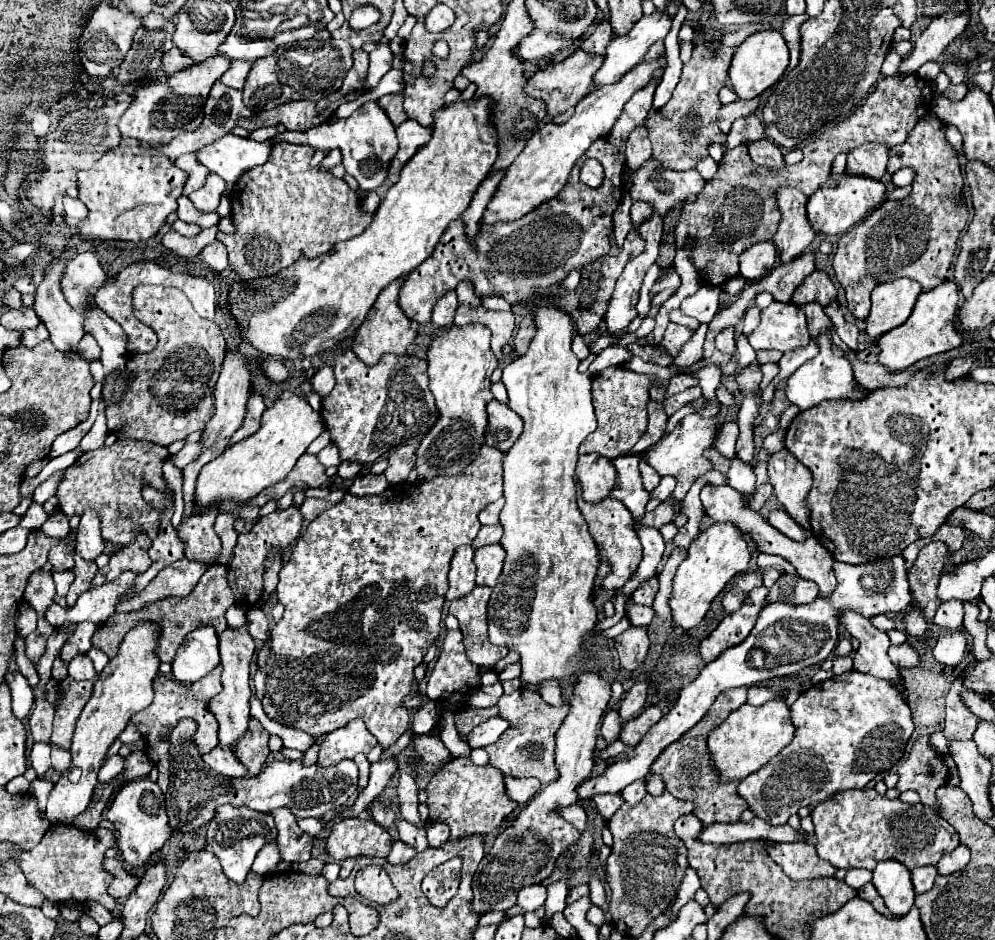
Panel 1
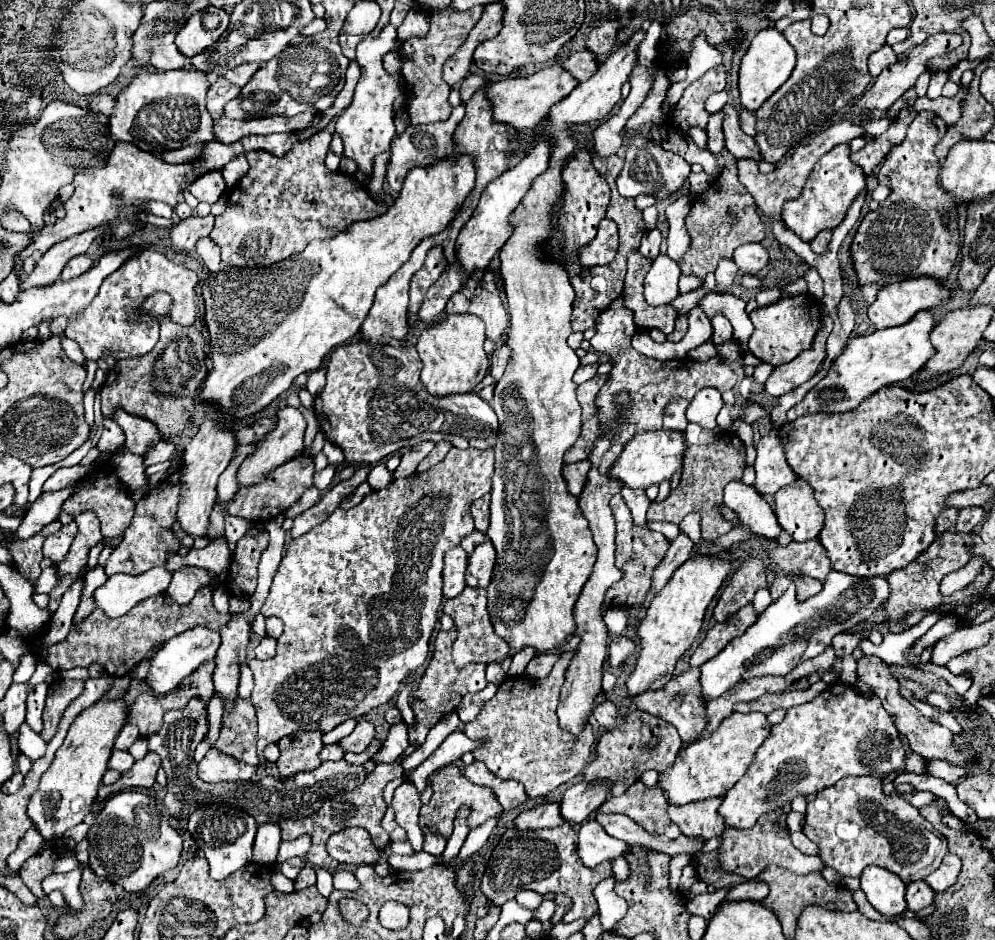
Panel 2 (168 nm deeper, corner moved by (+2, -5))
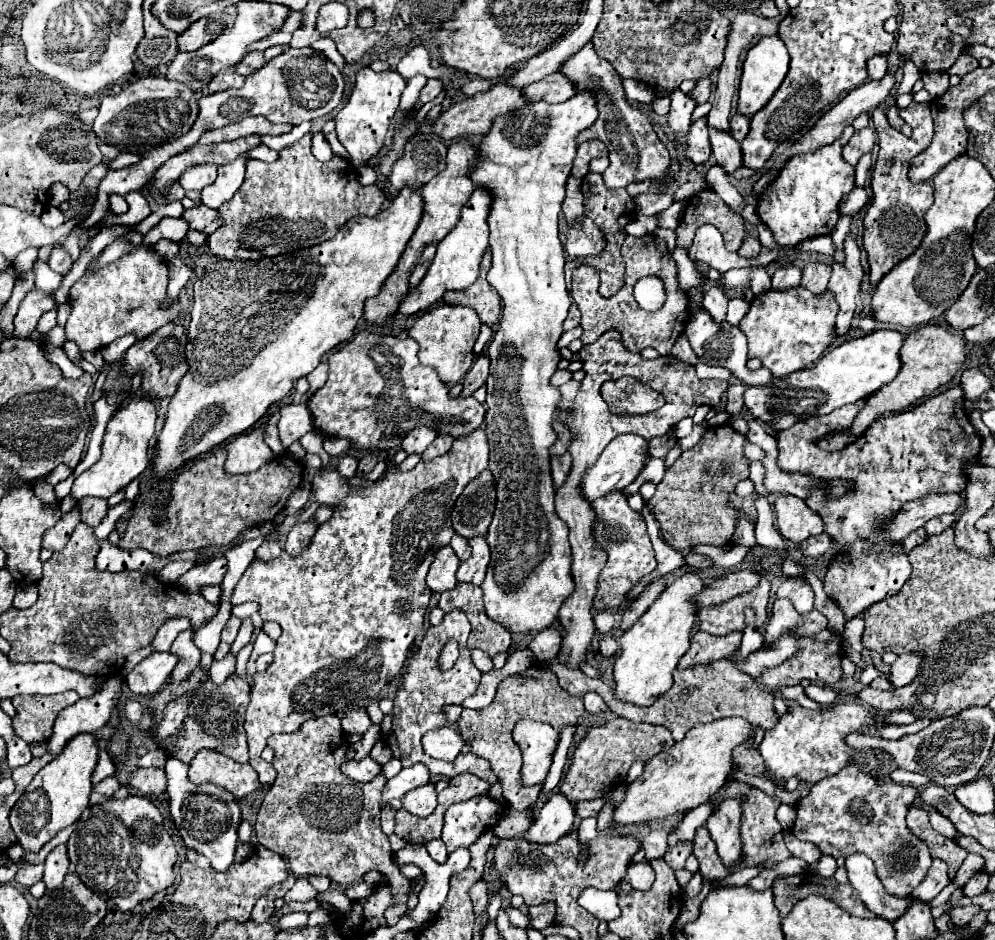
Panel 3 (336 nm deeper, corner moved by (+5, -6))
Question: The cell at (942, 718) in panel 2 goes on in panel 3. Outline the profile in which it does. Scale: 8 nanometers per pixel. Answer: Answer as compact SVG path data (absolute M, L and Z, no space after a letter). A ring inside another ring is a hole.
M895 710L890 712L885 716L885 722L887 724L894 725L907 725L914 722L918 722L920 718L918 716L913 715L911 712Z

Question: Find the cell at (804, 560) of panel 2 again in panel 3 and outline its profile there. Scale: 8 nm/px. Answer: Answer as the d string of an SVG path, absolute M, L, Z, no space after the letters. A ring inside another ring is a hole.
M822 532L822 534L818 534L818 536L812 536L812 538L804 540L800 546L802 546L806 558L818 560L818 558L822 558L822 556L830 550L830 538Z

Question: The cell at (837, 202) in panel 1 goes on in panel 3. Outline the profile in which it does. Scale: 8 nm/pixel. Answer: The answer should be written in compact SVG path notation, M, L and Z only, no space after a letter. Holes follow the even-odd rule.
M848 126L840 140L818 150L794 156L786 162L780 176L764 190L758 202L758 214L762 222L774 232L774 238L782 246L796 246L804 240L830 234L840 218L840 202L854 188L854 166L842 158L842 148L850 142L854 128Z

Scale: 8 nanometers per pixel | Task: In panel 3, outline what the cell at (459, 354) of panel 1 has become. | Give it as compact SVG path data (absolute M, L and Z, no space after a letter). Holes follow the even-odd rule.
M436 306L428 312L424 312L414 326L410 328L410 338L414 338L420 344L420 352L418 358L424 366L432 366L440 380L444 380L446 384L456 384L462 382L464 376L468 374L468 370L474 364L474 342L480 334L480 318L472 308L466 306Z

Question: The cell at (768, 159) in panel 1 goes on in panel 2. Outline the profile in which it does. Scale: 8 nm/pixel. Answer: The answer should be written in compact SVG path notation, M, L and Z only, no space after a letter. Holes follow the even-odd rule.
M733 105L723 107L725 119L723 119L723 135L725 135L725 149L731 151L737 159L755 159L761 161L761 153L755 147L753 137L745 135L739 127L739 113L733 109Z

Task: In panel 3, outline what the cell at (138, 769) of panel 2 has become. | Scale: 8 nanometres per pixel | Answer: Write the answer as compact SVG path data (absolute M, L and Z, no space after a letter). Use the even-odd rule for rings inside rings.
M138 768L130 774L128 786L140 794L162 794L166 790L166 776L162 768Z

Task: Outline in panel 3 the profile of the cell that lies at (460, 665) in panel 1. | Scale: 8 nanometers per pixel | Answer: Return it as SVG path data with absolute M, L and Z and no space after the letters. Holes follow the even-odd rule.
M448 612L444 616L444 622L440 626L430 626L420 648L416 650L416 654L410 658L408 662L408 670L402 678L402 688L398 690L398 696L394 700L394 708L390 714L384 716L382 720L382 740L392 748L394 756L400 758L402 766L412 766L416 762L424 762L430 766L430 774L442 774L442 776L448 776L448 778L454 778L458 774L464 774L464 772L470 772L470 774L476 774L478 778L490 782L490 784L496 784L498 778L492 774L490 770L490 764L488 760L484 758L478 758L474 754L462 754L458 756L458 760L454 762L442 762L442 760L434 760L434 758L428 758L424 752L422 752L422 746L418 742L418 738L424 736L424 732L428 730L434 730L438 726L444 726L448 724L446 722L446 716L444 716L444 706L450 706L450 704L462 704L468 696L472 696L478 686L480 686L480 670L474 666L472 658L470 658L470 650L464 646L466 644L466 638L470 634L470 622L468 618L464 616L464 612ZM454 638L458 640L460 644L460 656L454 664L454 668L450 670L440 670L438 666L438 658L440 658L440 652L444 648L444 644Z

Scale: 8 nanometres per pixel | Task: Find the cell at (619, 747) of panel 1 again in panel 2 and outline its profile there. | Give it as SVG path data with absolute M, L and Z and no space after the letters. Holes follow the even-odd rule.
M563 653L545 679L529 679L527 675L507 677L499 685L495 697L485 701L479 715L465 727L465 735L469 739L483 741L483 745L473 751L473 757L483 761L497 777L521 781L525 785L527 799L545 797L559 785L571 781L575 775L583 772L591 759L595 743L591 725L585 725L582 733L576 737L559 727L555 715L559 689L565 681L565 671L571 657L571 653Z

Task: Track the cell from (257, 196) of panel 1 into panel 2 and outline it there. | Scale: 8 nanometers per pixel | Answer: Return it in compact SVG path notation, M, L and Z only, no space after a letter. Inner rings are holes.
M319 131L305 141L297 141L295 147L285 157L275 157L267 151L249 151L249 171L237 183L237 187L229 195L229 207L223 215L215 217L215 227L211 231L211 239L221 247L221 259L231 267L261 267L283 261L307 247L309 241L315 239L331 239L361 219L379 217L387 207L385 203L377 203L365 185L355 183L351 175L341 171L329 171L325 167L325 153L331 143L331 133Z

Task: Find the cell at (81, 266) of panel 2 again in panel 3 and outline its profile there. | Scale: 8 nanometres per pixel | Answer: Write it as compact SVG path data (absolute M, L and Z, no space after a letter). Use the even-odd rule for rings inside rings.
M54 246L54 248L52 248L52 254L50 254L48 264L50 264L50 268L52 268L54 272L58 272L58 274L62 274L62 276L66 276L66 274L70 272L70 268L72 268L72 258L70 258L70 254L68 254L66 250L62 250L62 248Z

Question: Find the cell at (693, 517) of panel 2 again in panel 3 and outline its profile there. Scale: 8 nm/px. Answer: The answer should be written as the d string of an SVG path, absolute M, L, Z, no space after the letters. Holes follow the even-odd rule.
M688 553L685 556L685 560L686 560L687 565L694 569L700 569L704 567L713 566L713 563L711 560L709 560L703 555L696 554L696 553Z

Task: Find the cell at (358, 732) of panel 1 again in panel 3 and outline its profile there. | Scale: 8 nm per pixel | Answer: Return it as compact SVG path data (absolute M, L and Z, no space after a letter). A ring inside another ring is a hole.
M356 708L352 712L346 712L344 718L342 718L342 728L346 734L366 734L368 728L370 728L370 716L366 710L362 708Z

